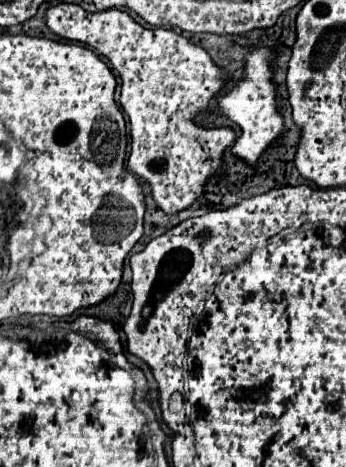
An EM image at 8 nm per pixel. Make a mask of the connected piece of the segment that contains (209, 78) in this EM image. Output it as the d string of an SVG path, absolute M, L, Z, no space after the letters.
M59 3L47 9L47 27L75 43L85 43L103 57L109 59L113 69L121 77L121 107L129 115L131 121L131 155L129 155L129 169L147 181L151 185L151 193L155 203L165 213L179 213L187 209L201 193L203 187L219 167L223 151L235 141L235 133L231 129L215 129L215 127L203 127L193 123L193 117L197 117L201 111L207 109L211 97L219 93L219 89L225 83L225 71L211 63L211 57L205 49L189 43L183 35L171 31L171 29L147 29L135 23L127 13L119 9L107 9L101 13L87 13L79 5L71 3Z

